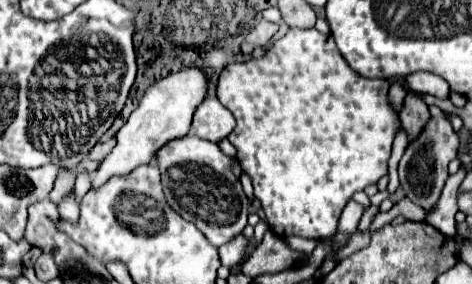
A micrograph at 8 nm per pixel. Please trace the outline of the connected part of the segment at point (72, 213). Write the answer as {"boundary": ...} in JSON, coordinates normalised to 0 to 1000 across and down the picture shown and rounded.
{"boundary":[[[157,673],[148,687],[140,687],[127,715],[123,715],[123,743],[127,743],[127,764],[140,771],[140,778],[165,778],[165,715],[157,701]]]}

